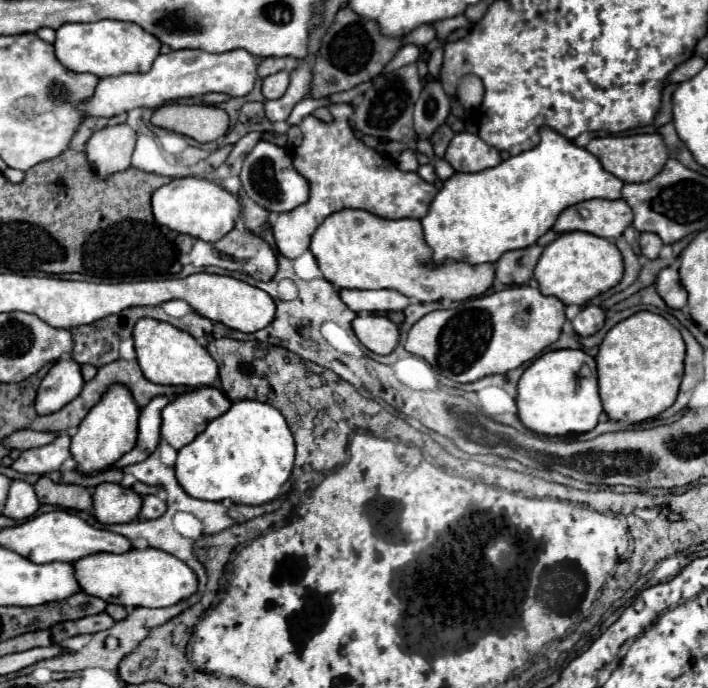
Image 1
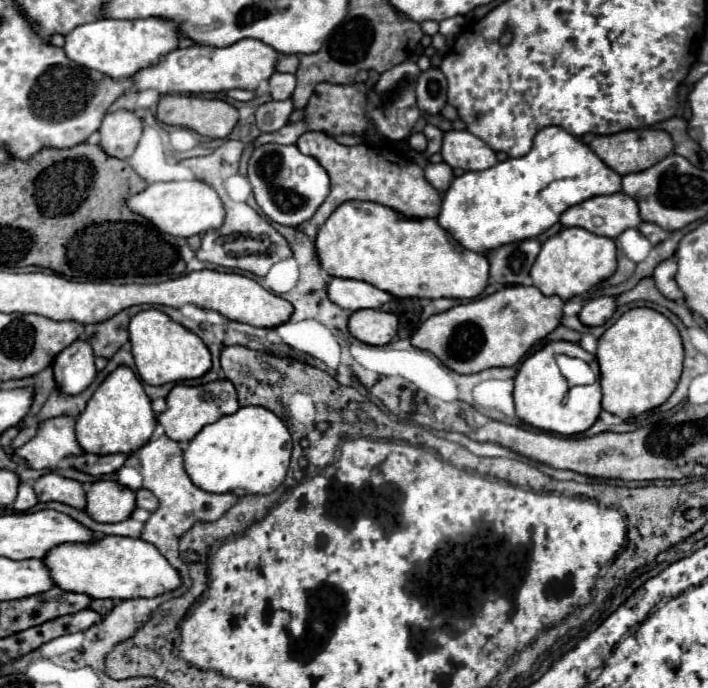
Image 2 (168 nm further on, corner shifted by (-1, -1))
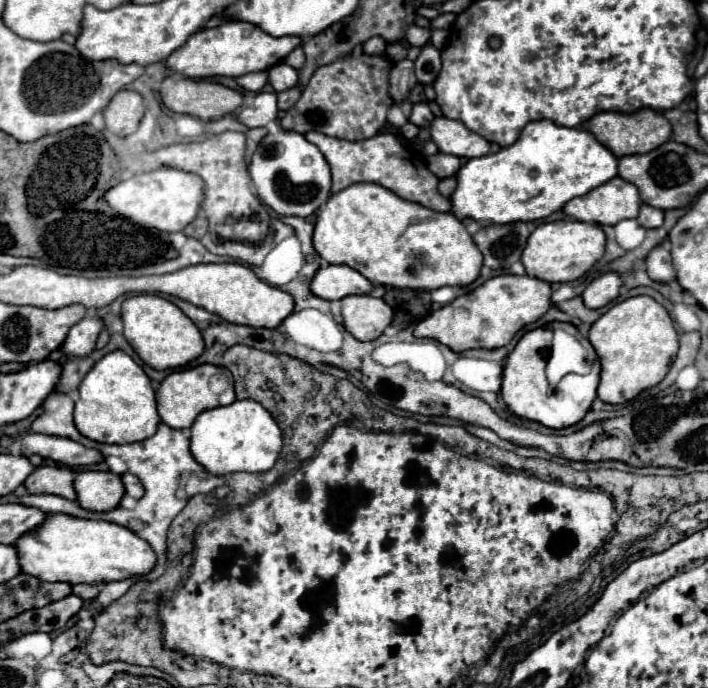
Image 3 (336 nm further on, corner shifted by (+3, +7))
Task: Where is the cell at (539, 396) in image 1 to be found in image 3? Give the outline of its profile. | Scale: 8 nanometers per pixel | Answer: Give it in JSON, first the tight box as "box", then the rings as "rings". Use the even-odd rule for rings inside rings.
{"box":[501,322,591,428],"rings":[[[553,322],[549,326],[543,328],[535,328],[529,330],[515,346],[515,350],[507,356],[505,360],[505,368],[503,368],[503,384],[501,384],[501,398],[505,400],[505,404],[521,418],[527,420],[535,420],[547,428],[567,428],[577,424],[585,412],[561,412],[559,406],[555,406],[553,402],[549,402],[547,390],[549,390],[549,382],[547,382],[547,374],[545,374],[545,364],[549,358],[549,348],[551,348],[551,338],[553,338],[553,330],[561,328],[565,332],[569,332],[571,336],[575,336],[583,346],[591,348],[591,344],[579,334],[579,330],[571,324],[563,324],[563,322]]]}

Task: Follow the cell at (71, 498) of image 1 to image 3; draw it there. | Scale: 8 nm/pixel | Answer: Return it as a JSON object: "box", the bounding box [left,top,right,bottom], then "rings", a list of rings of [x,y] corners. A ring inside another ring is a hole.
{"box":[25,466,75,500],"rings":[[[39,466],[25,480],[25,488],[29,494],[57,494],[67,500],[75,500],[73,488],[73,472],[63,466]]]}

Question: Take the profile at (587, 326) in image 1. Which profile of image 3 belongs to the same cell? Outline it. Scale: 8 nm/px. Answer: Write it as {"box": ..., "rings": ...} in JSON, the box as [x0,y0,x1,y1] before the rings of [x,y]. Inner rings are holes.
{"box":[583,272,621,308],"rings":[[[607,272],[595,278],[583,292],[583,304],[587,308],[603,308],[619,296],[621,276],[617,272]]]}

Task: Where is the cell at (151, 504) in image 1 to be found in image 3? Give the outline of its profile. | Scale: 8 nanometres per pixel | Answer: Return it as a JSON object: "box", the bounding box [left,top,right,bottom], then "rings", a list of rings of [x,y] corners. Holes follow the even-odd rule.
{"box":[121,474,145,500],"rings":[[[123,474],[121,476],[123,478],[123,484],[125,484],[125,492],[131,496],[131,498],[135,498],[135,500],[139,500],[143,494],[145,494],[145,490],[143,490],[143,484],[139,482],[139,478],[137,476],[133,476],[133,474]]]}

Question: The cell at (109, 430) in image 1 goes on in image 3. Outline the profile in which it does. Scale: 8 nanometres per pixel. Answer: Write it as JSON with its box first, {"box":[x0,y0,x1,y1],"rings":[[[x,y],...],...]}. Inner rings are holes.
{"box":[75,350,161,444],"rings":[[[115,350],[113,354],[107,354],[101,358],[93,370],[83,378],[79,386],[79,400],[75,402],[75,426],[77,430],[87,436],[93,442],[99,444],[129,444],[129,442],[141,442],[149,436],[153,436],[153,430],[157,430],[157,424],[161,422],[155,406],[155,392],[151,388],[151,380],[143,372],[143,368],[123,350]]]}

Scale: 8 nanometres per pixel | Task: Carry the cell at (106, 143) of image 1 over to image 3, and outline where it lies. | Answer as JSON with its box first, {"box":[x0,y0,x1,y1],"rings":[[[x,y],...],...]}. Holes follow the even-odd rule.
{"box":[103,90,145,136],"rings":[[[133,90],[117,92],[111,98],[111,102],[107,104],[107,108],[103,110],[105,126],[115,136],[133,134],[143,118],[143,114],[145,114],[143,98],[141,98],[141,94],[137,94]]]}

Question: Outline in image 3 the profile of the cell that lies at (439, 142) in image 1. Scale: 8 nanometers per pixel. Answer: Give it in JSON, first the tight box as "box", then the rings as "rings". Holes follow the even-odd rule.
{"box":[409,104,433,128],"rings":[[[415,104],[413,106],[413,114],[409,118],[413,124],[421,126],[421,128],[429,128],[431,122],[433,122],[433,112],[429,110],[427,104]]]}

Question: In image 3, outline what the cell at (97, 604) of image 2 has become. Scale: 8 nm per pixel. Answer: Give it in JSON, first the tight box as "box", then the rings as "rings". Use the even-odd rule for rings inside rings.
{"box":[73,584,101,600],"rings":[[[77,584],[77,586],[73,586],[73,594],[79,596],[81,600],[95,600],[99,592],[101,592],[99,584]]]}

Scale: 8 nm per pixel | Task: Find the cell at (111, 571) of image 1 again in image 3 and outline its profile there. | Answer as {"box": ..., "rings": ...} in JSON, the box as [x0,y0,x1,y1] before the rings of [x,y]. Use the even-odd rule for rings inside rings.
{"box":[15,514,157,582],"rings":[[[49,514],[49,522],[45,522],[37,534],[25,534],[25,538],[15,542],[15,546],[21,554],[23,572],[45,582],[115,582],[127,580],[131,576],[145,576],[157,564],[157,556],[149,542],[133,534],[129,528],[101,520],[83,520],[67,514]]]}

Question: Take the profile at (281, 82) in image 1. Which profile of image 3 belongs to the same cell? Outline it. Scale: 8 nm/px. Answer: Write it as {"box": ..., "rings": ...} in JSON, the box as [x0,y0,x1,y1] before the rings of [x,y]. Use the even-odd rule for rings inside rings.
{"box":[269,62,297,92],"rings":[[[285,62],[275,64],[269,68],[269,84],[275,88],[275,92],[293,88],[297,84],[297,70],[287,66]]]}

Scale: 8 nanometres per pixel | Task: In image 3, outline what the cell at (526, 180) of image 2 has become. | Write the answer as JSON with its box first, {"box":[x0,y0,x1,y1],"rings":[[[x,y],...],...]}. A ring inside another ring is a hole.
{"box":[449,120,617,226],"rings":[[[535,120],[523,128],[523,134],[513,146],[501,148],[497,154],[487,154],[481,158],[471,158],[455,174],[457,188],[449,196],[451,212],[459,218],[471,218],[481,226],[491,224],[511,224],[511,222],[533,222],[551,216],[561,210],[571,198],[583,196],[589,190],[613,180],[617,176],[617,158],[601,146],[587,130],[557,126],[551,120]]]}

